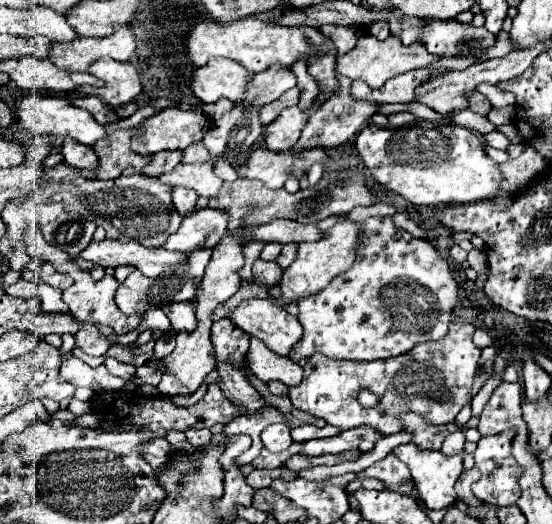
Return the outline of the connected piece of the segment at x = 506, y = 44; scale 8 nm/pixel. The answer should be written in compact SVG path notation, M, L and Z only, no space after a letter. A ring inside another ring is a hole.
M501 31L501 35L497 35L497 43L485 53L485 57L489 57L489 59L491 57L503 57L505 53L513 51L513 47L515 47L515 43L513 43L509 31Z

